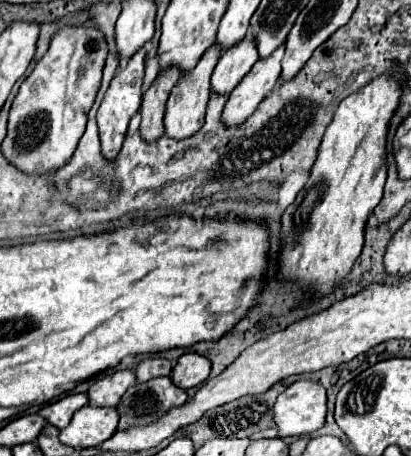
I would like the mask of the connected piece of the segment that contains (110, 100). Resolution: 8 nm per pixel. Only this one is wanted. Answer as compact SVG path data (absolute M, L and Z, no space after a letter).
M145 48L137 50L129 62L125 64L125 68L121 68L113 80L111 80L111 86L99 106L99 112L97 112L97 124L99 124L99 136L101 136L101 150L103 150L103 156L105 158L115 158L115 154L119 154L121 150L121 144L123 144L123 138L125 138L125 132L127 132L127 126L129 126L129 120L131 116L139 110L141 106L141 86L143 86L143 76L145 76Z

